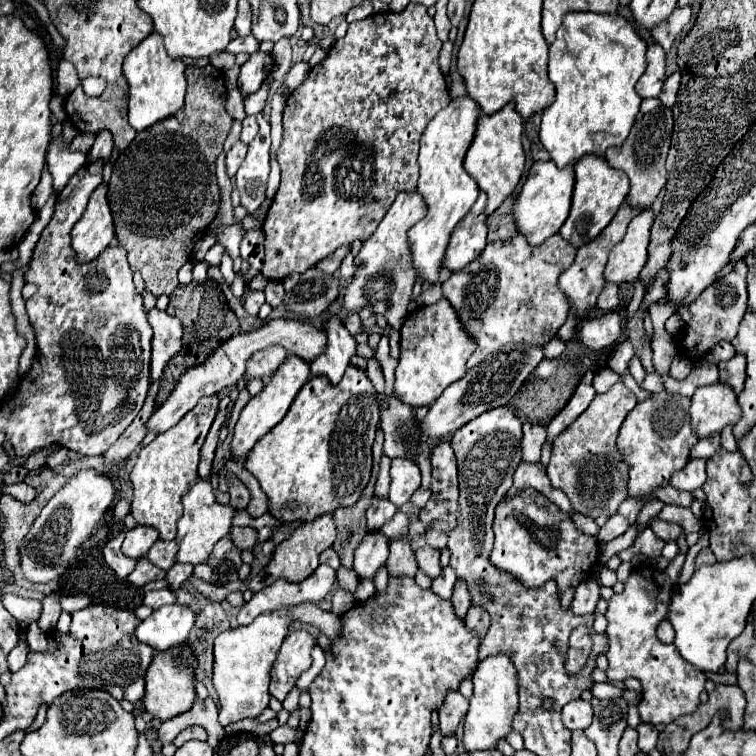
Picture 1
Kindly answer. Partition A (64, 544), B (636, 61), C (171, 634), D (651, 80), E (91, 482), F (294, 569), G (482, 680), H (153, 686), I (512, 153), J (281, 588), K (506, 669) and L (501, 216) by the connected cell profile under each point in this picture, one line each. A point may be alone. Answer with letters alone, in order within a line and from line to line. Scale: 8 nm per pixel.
A E
B
C
D
F
G K
H
I
J
L

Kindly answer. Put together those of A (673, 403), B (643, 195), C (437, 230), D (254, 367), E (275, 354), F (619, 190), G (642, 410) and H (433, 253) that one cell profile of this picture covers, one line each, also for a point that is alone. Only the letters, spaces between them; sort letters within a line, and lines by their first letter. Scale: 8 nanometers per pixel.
A G
B
C H
D E
F

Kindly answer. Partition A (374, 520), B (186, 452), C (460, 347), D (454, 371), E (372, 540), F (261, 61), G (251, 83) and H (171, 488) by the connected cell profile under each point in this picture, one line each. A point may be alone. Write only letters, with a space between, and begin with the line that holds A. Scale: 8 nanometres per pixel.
A
B H
C D
E
F G

